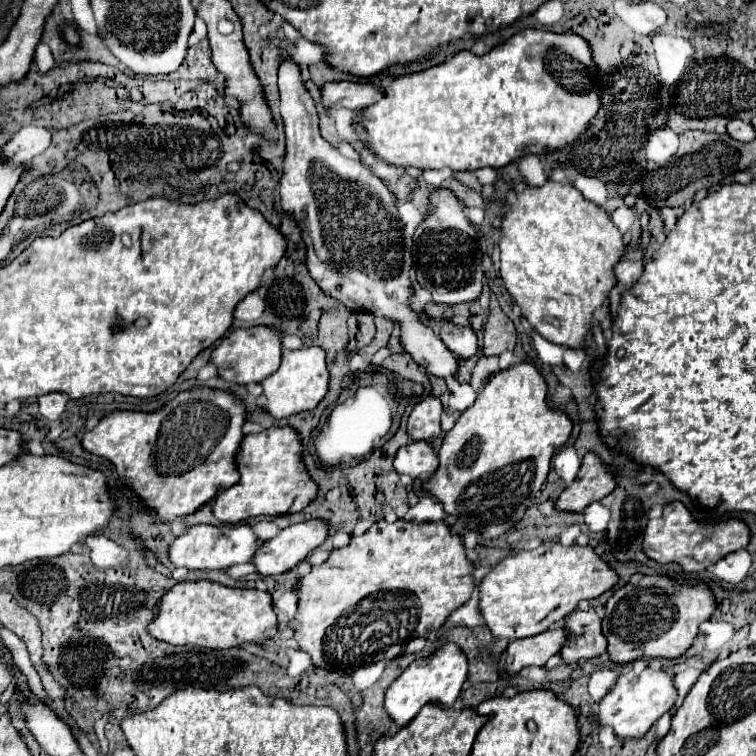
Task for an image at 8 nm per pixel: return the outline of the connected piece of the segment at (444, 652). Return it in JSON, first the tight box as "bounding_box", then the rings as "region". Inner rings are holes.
{"bounding_box":[384,643,468,727],"region":[[[448,643],[444,647],[440,647],[438,651],[434,651],[428,657],[416,659],[414,663],[410,663],[410,667],[396,677],[396,681],[386,689],[386,697],[384,697],[384,709],[388,713],[388,717],[398,725],[404,727],[406,723],[410,723],[412,717],[416,717],[416,713],[426,705],[426,703],[434,703],[440,707],[450,709],[454,705],[454,701],[460,695],[462,683],[466,681],[466,671],[468,671],[468,661],[466,655],[458,649],[458,645]]]}

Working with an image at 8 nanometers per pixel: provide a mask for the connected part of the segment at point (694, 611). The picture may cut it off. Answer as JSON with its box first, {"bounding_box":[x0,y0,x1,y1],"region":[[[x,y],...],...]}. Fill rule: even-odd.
{"bounding_box":[602,577,716,663],"region":[[[644,577],[638,585],[624,585],[612,593],[602,619],[602,633],[608,639],[608,657],[614,663],[636,659],[678,659],[698,635],[698,625],[710,619],[716,603],[708,585],[680,585],[668,577]]]}

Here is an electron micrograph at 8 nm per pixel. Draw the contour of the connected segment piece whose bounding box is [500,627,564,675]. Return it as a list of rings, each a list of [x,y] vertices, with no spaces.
[[[550,629],[528,639],[516,639],[508,643],[506,651],[500,655],[500,669],[504,673],[516,675],[524,667],[544,667],[546,661],[560,651],[564,643],[564,629]]]

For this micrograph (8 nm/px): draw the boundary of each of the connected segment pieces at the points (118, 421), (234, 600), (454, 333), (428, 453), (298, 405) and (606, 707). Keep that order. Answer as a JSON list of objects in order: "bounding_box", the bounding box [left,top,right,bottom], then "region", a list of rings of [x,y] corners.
[{"bounding_box":[82,387,244,523],"region":[[[210,387],[178,393],[170,403],[152,413],[114,411],[92,431],[84,433],[82,447],[108,459],[122,481],[142,501],[140,509],[154,513],[158,523],[170,523],[210,503],[218,493],[240,481],[234,455],[242,441],[244,403]]]},{"bounding_box":[148,581,276,649],"region":[[[196,581],[196,583],[178,583],[168,593],[162,595],[158,613],[154,621],[148,625],[148,633],[170,645],[196,645],[210,649],[232,649],[240,643],[262,643],[276,635],[276,613],[270,605],[270,593],[256,589],[230,589],[212,581]]]},{"bounding_box":[440,321,478,357],"region":[[[444,321],[440,323],[440,339],[458,357],[472,357],[478,351],[478,339],[470,327]]]},{"bounding_box":[394,441,436,479],"region":[[[412,441],[398,449],[394,469],[412,479],[428,479],[436,471],[436,453],[426,441]]]},{"bounding_box":[262,342,328,419],"region":[[[302,342],[300,349],[284,349],[282,347],[282,363],[276,373],[266,377],[262,385],[262,409],[272,415],[274,419],[284,419],[296,415],[300,411],[314,409],[328,391],[328,367],[326,367],[326,353],[320,347],[306,347]]]},{"bounding_box":[598,667,676,739],"region":[[[646,667],[640,675],[634,671],[622,673],[616,685],[608,691],[608,695],[598,703],[598,723],[602,727],[612,727],[616,737],[622,739],[640,739],[648,733],[648,729],[660,719],[664,713],[672,709],[676,701],[676,687],[672,683],[672,675],[666,671],[654,671]]]}]

